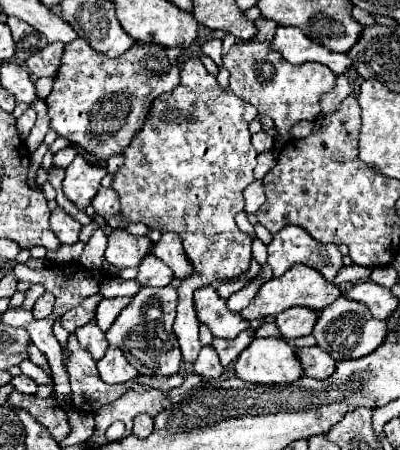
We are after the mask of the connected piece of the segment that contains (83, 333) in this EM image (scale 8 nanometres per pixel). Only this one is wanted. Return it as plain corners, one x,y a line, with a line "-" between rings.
95,319
91,323
85,323
83,327
79,327
79,331
75,331
75,335
77,335
81,347
85,347
93,355
95,361
99,361
105,355
109,345
107,345
107,341
103,337
103,331
99,329

